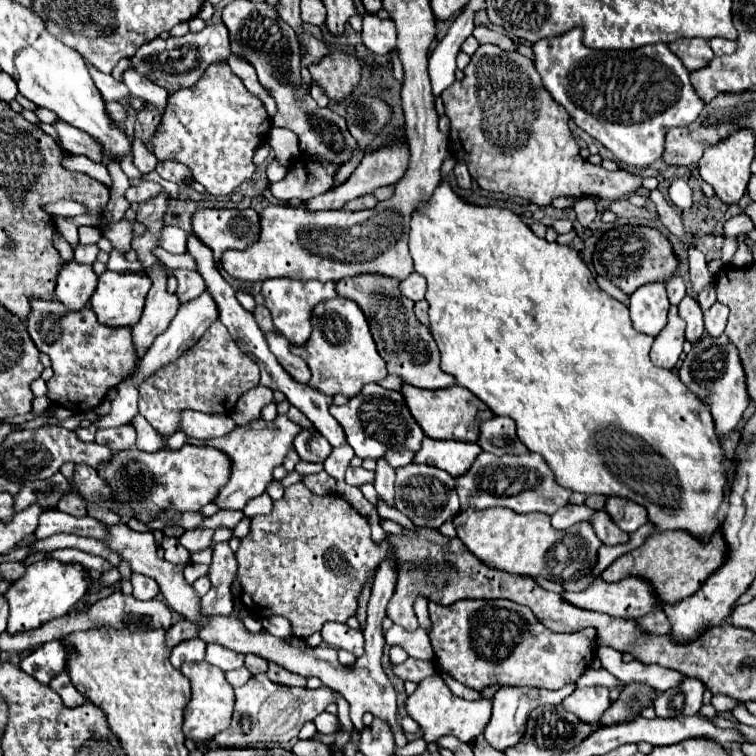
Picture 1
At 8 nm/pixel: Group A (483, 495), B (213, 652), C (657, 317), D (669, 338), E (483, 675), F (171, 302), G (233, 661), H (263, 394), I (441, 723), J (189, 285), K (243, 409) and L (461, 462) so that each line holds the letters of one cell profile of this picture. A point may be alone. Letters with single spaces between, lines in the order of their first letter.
A
B G
C
D
E
F
H K
I
J
L

